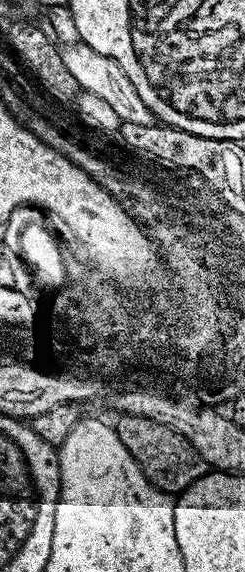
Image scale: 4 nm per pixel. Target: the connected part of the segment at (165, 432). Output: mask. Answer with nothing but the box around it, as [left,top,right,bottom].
[113,415,205,495]

